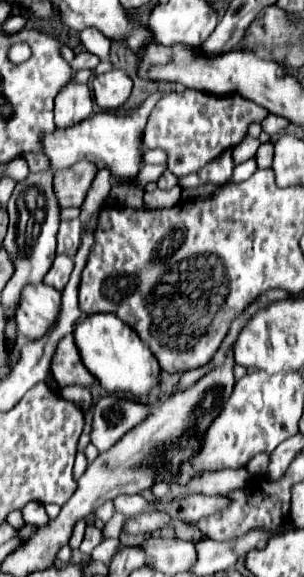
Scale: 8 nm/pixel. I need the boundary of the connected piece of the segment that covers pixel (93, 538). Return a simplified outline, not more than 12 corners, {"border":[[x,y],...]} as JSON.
{"border":[[87,527],[81,543],[81,553],[91,551],[105,541],[103,531]]}

